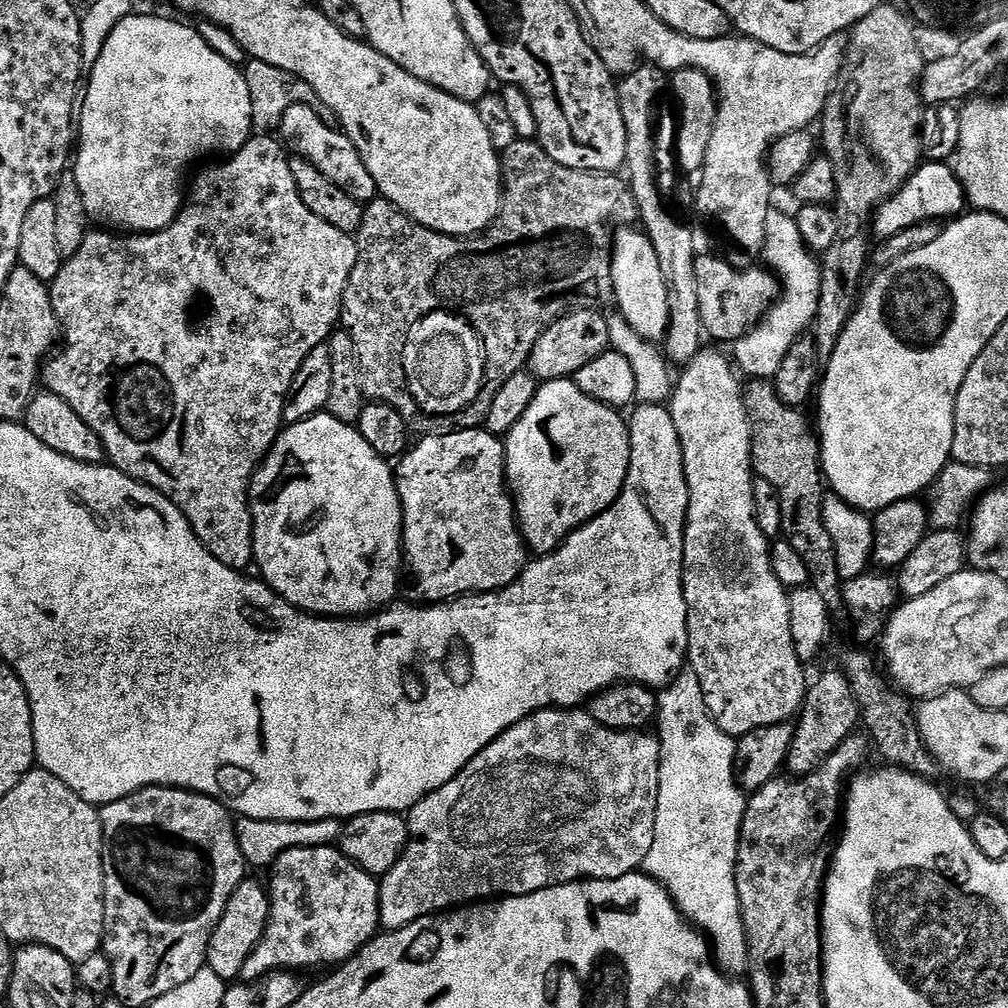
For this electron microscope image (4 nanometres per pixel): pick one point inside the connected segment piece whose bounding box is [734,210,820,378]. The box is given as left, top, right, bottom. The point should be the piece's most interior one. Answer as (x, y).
(759, 353)

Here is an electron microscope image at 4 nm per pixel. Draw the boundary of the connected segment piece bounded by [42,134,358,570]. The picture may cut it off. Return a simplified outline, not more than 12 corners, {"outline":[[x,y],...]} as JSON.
{"outline":[[272,134],[89,231],[43,387],[254,560],[252,475],[355,239]]}

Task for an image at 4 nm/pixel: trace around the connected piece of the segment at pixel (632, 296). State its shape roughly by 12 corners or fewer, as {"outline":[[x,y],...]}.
{"outline":[[636,226],[615,229],[612,295],[646,339],[670,318],[658,254]]}

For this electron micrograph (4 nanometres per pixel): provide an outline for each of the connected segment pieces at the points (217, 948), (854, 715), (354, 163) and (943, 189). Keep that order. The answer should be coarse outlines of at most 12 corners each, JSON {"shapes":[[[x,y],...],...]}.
{"shapes":[[[245,878],[210,938],[206,967],[239,981],[264,936],[269,889]],[[843,672],[807,685],[787,771],[824,765],[857,731],[860,707]],[[310,106],[279,131],[299,159],[361,202],[377,199],[354,142]],[[924,162],[880,204],[870,232],[894,238],[951,221],[964,187],[944,162]]]}

